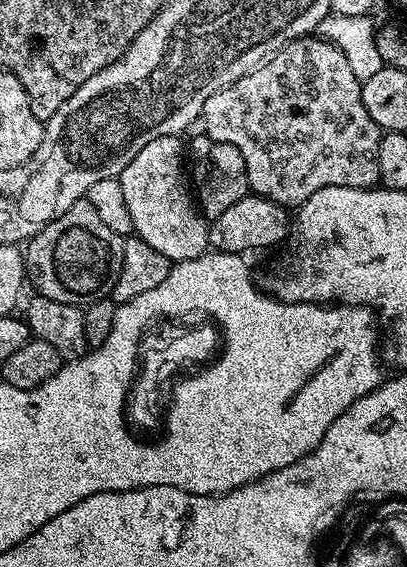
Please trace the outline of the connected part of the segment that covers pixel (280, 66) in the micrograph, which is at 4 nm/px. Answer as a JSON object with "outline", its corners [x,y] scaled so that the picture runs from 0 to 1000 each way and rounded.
{"outline":[[[784,62],[725,65],[720,72],[693,81],[666,101],[641,108],[627,122],[595,132],[575,146],[521,164],[516,175],[506,175],[496,201],[499,233],[514,242],[531,243],[533,249],[553,249],[585,259],[585,266],[595,266],[595,280],[604,287],[617,339],[644,347],[661,347],[668,354],[700,365],[744,362],[752,351],[762,351],[762,344],[771,344],[771,337],[791,337],[791,330],[912,333],[934,316],[929,309],[929,259],[934,257],[939,229],[929,224],[929,217],[919,217],[919,210],[909,210],[909,196],[899,196],[899,182],[889,182],[887,148],[885,138],[870,132],[870,123],[860,118],[860,104],[850,104],[850,97],[840,97],[840,90],[826,79],[811,78]]]}

